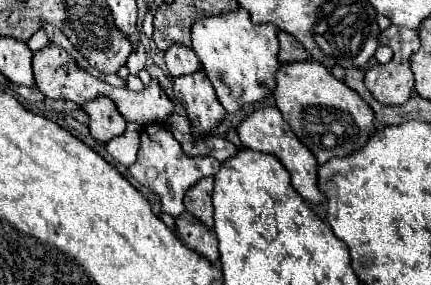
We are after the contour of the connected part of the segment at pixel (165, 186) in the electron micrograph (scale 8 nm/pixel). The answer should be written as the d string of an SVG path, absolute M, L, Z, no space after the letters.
M150 124L142 130L140 134L140 150L138 150L138 160L128 168L128 172L146 188L154 190L160 196L162 202L162 212L170 214L170 216L178 216L180 212L184 212L184 194L186 190L190 190L200 178L206 176L214 176L220 170L220 162L212 156L196 156L190 158L182 152L182 146L178 144L178 140L162 126L162 124Z

